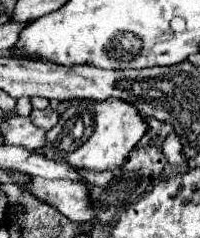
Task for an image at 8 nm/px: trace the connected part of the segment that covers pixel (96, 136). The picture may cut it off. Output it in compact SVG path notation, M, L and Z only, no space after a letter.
M71 100L61 112L59 122L47 132L47 146L43 148L43 154L57 162L69 162L77 168L91 168L99 172L113 170L125 162L127 154L137 146L147 130L149 124L145 118L125 100Z

